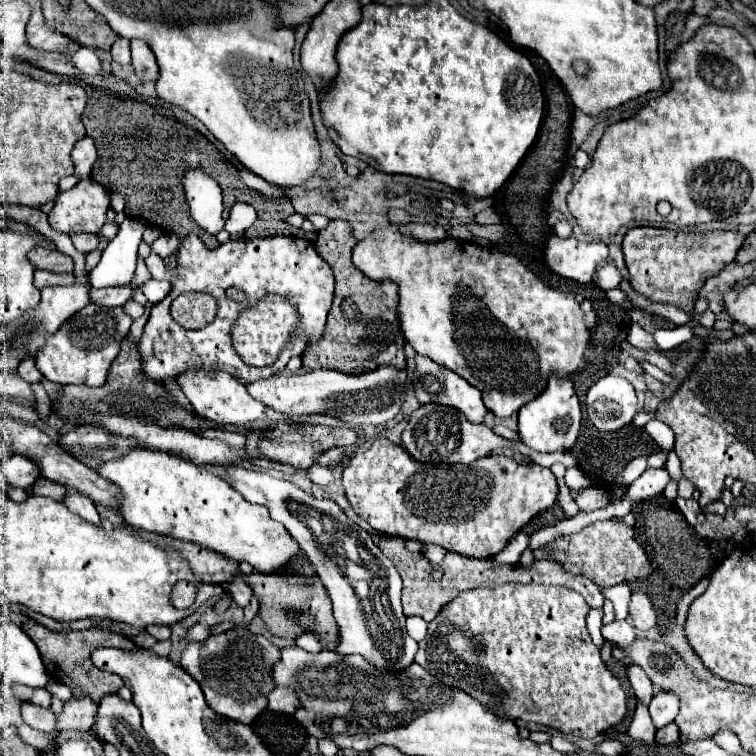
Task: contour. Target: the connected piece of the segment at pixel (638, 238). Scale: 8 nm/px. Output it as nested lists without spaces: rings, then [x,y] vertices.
[[[635,227],[629,229],[627,235],[623,237],[623,255],[625,255],[625,265],[629,269],[629,283],[631,287],[647,297],[653,303],[669,303],[675,305],[683,311],[693,311],[695,301],[699,297],[701,287],[705,281],[713,275],[717,275],[725,265],[729,265],[739,247],[745,241],[745,233],[739,231],[709,231],[709,233],[683,233],[683,231],[667,231],[667,229],[653,229],[653,227]]]

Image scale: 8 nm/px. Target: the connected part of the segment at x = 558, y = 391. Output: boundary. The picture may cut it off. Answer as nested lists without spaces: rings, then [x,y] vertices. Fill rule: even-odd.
[[[551,377],[547,389],[531,403],[527,403],[519,411],[519,435],[521,443],[537,453],[553,453],[553,451],[569,451],[573,449],[581,427],[581,407],[575,395],[571,379]]]

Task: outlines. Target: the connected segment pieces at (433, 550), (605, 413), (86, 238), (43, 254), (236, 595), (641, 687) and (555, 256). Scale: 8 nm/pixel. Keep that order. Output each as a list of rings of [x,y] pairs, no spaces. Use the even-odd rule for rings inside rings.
[[[425,545],[423,547],[423,555],[425,559],[431,563],[431,579],[439,581],[441,579],[441,563],[443,563],[443,557],[445,557],[445,549],[443,547],[435,547],[435,545]]]
[[[607,375],[587,391],[585,407],[599,431],[617,431],[637,413],[637,395],[627,379]]]
[[[71,233],[71,239],[73,239],[75,248],[84,255],[97,249],[99,244],[97,235],[91,235],[91,233],[87,233],[87,235]]]
[[[35,247],[27,253],[29,261],[33,267],[37,269],[45,269],[45,271],[51,271],[51,273],[65,273],[65,271],[73,271],[73,261],[55,251],[55,249],[47,249],[47,247]]]
[[[235,579],[227,585],[231,589],[231,595],[233,595],[233,601],[239,605],[239,607],[247,607],[251,603],[251,589],[245,581],[241,579]]]
[[[629,665],[627,675],[629,675],[629,681],[631,681],[631,687],[635,691],[637,701],[643,705],[649,705],[649,701],[653,699],[653,685],[651,685],[649,677],[641,671],[639,665]]]
[[[551,235],[545,247],[545,263],[561,277],[577,283],[591,283],[599,263],[605,263],[609,249],[603,241],[577,241],[575,237],[561,239]]]

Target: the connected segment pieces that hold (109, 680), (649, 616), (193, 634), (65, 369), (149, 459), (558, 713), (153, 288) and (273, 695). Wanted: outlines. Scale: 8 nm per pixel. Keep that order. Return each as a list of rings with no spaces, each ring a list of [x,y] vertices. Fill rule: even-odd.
[[[11,613],[9,619],[15,625],[19,625],[31,637],[31,641],[37,645],[49,677],[65,683],[71,689],[73,697],[91,697],[95,703],[99,703],[105,695],[113,695],[113,693],[117,693],[117,689],[123,687],[123,681],[117,675],[105,673],[99,667],[95,667],[89,653],[99,649],[99,647],[117,647],[123,651],[133,651],[137,647],[131,639],[121,637],[121,635],[111,633],[111,631],[97,629],[97,627],[89,627],[83,631],[51,631],[49,627],[43,627],[41,623],[37,623],[35,619],[31,619],[23,613]]]
[[[633,591],[631,593],[631,603],[629,603],[629,615],[635,623],[637,629],[647,631],[655,625],[655,611],[651,607],[649,597],[643,591]]]
[[[197,623],[189,629],[189,641],[205,641],[209,635],[211,635],[211,625]]]
[[[89,303],[85,309],[67,319],[57,333],[49,335],[45,345],[35,353],[35,365],[45,375],[45,379],[59,385],[89,385],[99,387],[105,383],[109,367],[121,349],[121,341],[129,333],[133,319],[123,307],[107,309]],[[97,321],[97,335],[95,335]]]
[[[131,449],[127,455],[103,463],[97,473],[119,487],[119,513],[131,527],[199,543],[239,563],[247,561],[261,573],[279,571],[301,551],[283,525],[269,517],[263,505],[251,505],[221,477],[175,455]]]
[[[505,583],[505,585],[497,585],[497,587],[475,587],[469,591],[459,593],[431,623],[429,623],[429,631],[427,637],[419,643],[419,651],[415,655],[415,663],[419,663],[423,669],[427,669],[433,677],[437,677],[441,683],[445,683],[451,689],[461,689],[467,695],[471,695],[473,699],[477,699],[481,705],[489,707],[489,711],[493,711],[495,715],[509,719],[509,721],[531,721],[537,725],[545,725],[551,727],[559,733],[565,735],[575,735],[581,739],[595,739],[597,735],[601,735],[603,731],[607,731],[609,727],[615,727],[617,723],[623,721],[623,717],[627,715],[627,693],[621,687],[619,679],[611,675],[611,671],[607,669],[607,665],[601,659],[601,651],[599,647],[591,641],[589,631],[587,631],[587,613],[589,613],[589,605],[587,601],[577,593],[571,591],[567,587],[559,587],[559,585],[523,585],[523,583]]]
[[[151,279],[151,281],[147,281],[145,285],[141,285],[141,289],[143,289],[143,293],[145,293],[147,301],[155,305],[155,303],[163,301],[163,299],[165,299],[165,297],[171,293],[171,283]]]
[[[275,687],[267,695],[267,699],[269,699],[271,711],[293,715],[299,709],[299,697],[295,695],[295,691],[291,691],[291,687]]]

